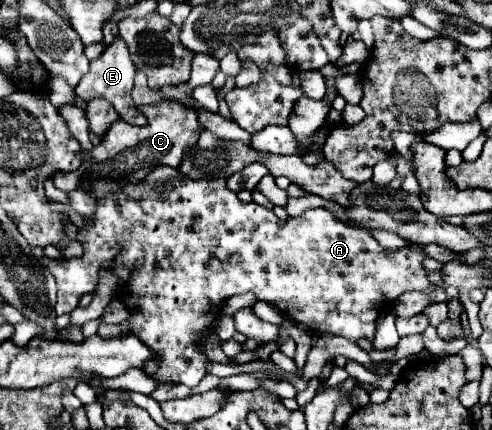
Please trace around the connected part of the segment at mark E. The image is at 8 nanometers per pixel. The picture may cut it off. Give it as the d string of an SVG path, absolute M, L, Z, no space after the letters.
M117 37L111 45L105 45L101 57L93 59L91 61L91 69L89 73L79 81L79 85L75 87L75 93L83 99L83 101L89 101L89 99L95 99L95 97L103 97L107 99L115 111L119 113L119 117L131 125L145 125L145 117L141 117L141 113L137 111L137 105L133 103L131 99L131 89L133 89L133 77L135 77L135 65L129 57L129 51L127 51L127 45L121 37Z

